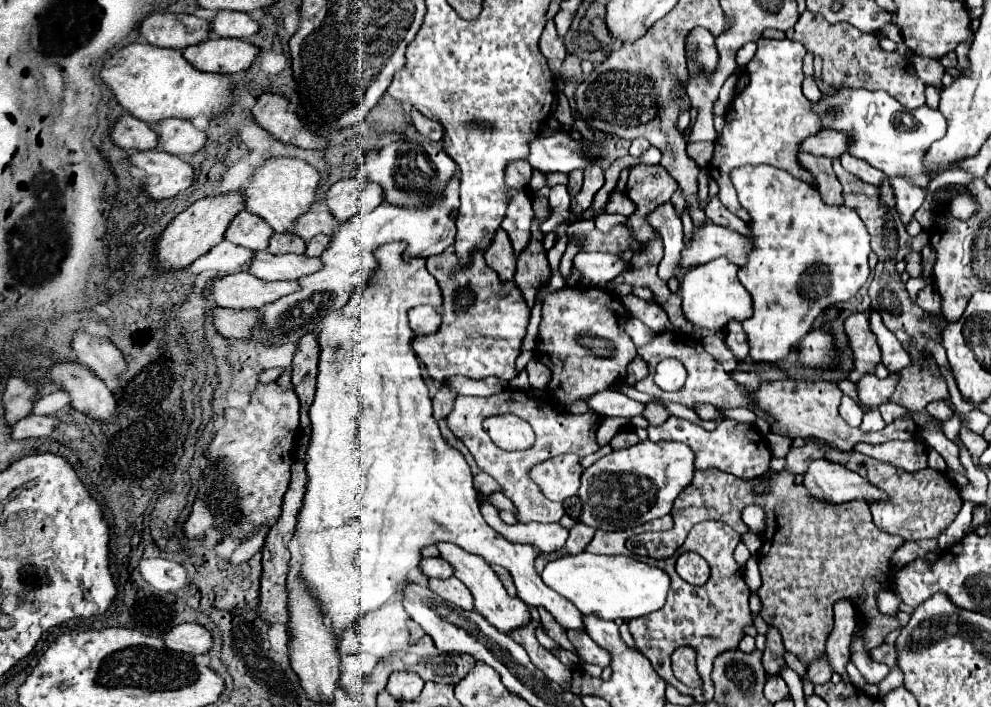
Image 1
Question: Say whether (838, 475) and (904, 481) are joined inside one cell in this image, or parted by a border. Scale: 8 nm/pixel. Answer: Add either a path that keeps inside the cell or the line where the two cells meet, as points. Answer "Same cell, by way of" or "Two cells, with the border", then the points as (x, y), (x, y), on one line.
Two cells, with the border (824, 457), (829, 462), (840, 464), (845, 466), (847, 470), (856, 472), (862, 479), (880, 488), (888, 496), (888, 499), (870, 499), (868, 501)

